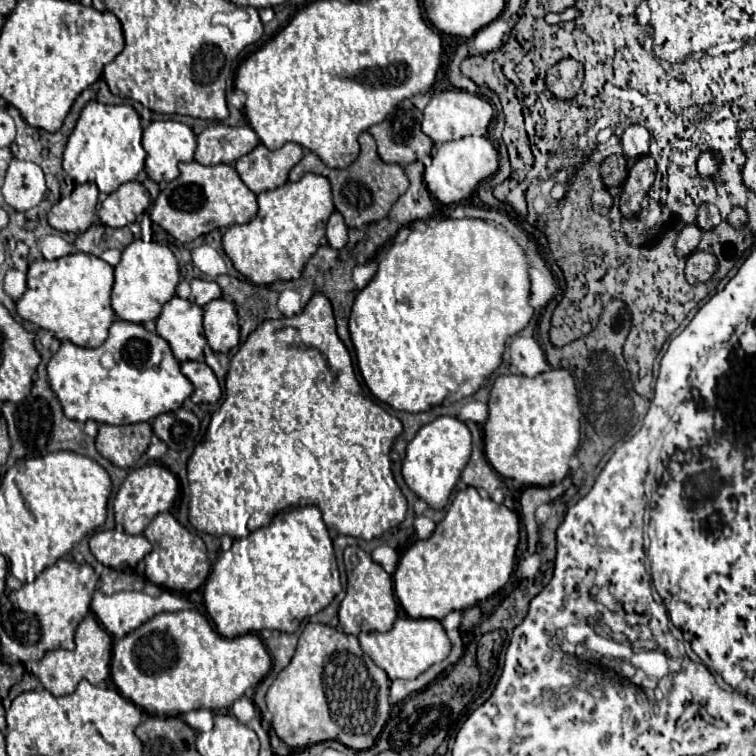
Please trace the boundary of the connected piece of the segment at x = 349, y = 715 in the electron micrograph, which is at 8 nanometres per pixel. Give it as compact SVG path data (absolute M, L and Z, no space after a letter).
M309 622L299 636L293 660L267 692L273 730L291 748L337 740L347 748L367 750L389 718L389 686L389 676L363 652L357 636Z

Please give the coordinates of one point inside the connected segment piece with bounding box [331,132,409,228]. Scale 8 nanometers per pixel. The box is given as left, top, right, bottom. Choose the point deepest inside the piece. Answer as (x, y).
(363, 193)

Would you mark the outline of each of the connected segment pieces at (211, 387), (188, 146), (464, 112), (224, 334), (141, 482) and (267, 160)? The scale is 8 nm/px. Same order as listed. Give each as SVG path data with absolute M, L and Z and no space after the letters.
M203 360L183 362L181 370L191 380L191 384L195 386L195 392L191 396L193 404L203 404L203 402L207 404L207 402L217 402L219 400L221 386L217 382L217 376L213 374L213 370Z
M157 120L143 130L143 148L147 152L147 176L155 182L171 182L179 176L177 164L193 160L197 136L187 124Z
M445 90L431 98L427 108L423 110L423 132L437 144L437 142L449 142L459 140L463 136L469 136L477 132L479 128L487 128L493 118L493 108L487 100L479 98L477 94L469 94L465 90Z
M219 298L205 304L203 310L203 328L211 350L229 352L231 348L235 348L239 344L239 318L235 304Z
M147 464L143 468L137 468L137 470L131 470L127 474L127 478L123 480L119 492L117 492L117 498L115 498L115 520L119 526L123 526L125 532L131 532L131 534L143 534L143 530L147 528L147 524L161 512L167 512L175 498L177 498L177 492L179 492L179 482L177 478L167 472L167 468L163 468L161 464Z
M287 142L279 150L269 150L259 144L253 152L237 160L235 170L251 192L261 194L275 190L287 182L289 170L303 158L303 148L295 142Z

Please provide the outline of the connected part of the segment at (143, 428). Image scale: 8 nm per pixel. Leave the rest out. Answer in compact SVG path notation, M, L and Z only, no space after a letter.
M149 422L127 424L127 426L101 424L95 444L101 456L111 460L115 466L129 470L135 466L139 456L143 456L143 452L147 450L151 436L153 430Z

